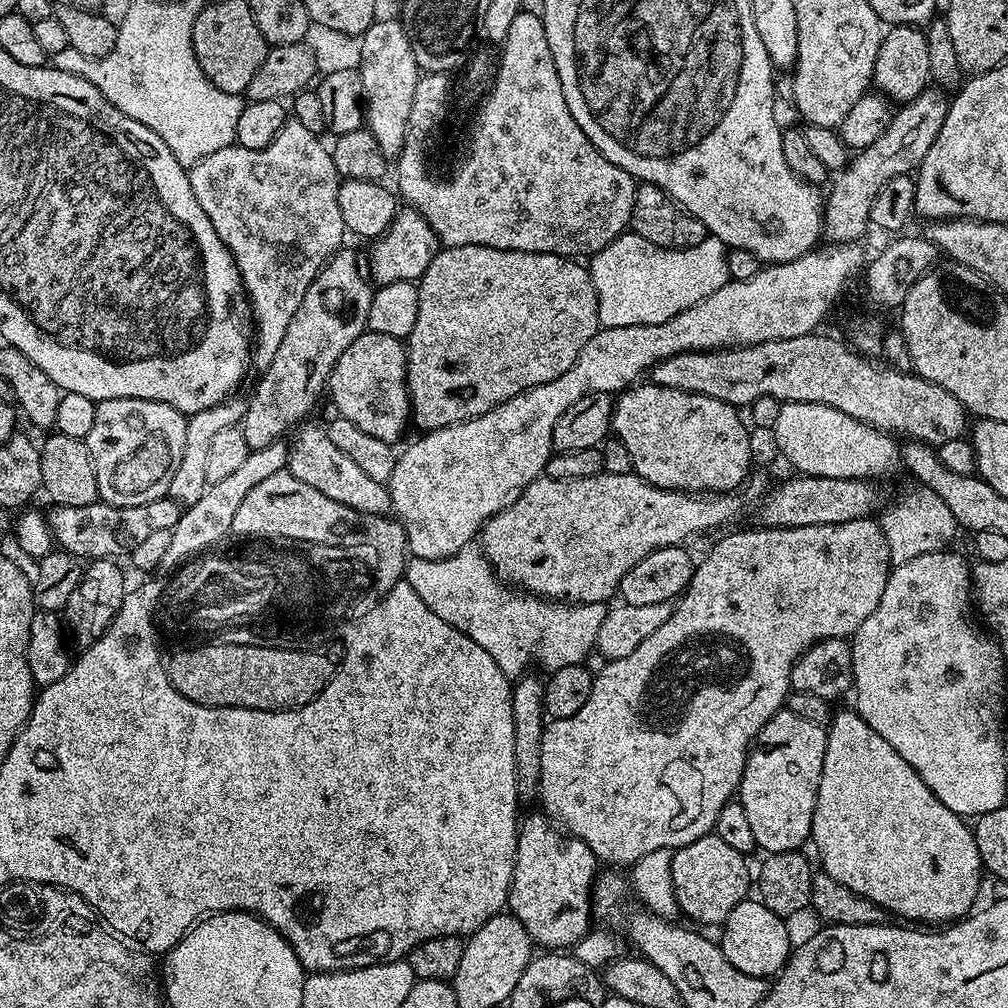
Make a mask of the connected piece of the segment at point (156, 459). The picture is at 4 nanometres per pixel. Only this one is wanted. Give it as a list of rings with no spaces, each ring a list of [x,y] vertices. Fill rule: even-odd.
[[[114,398],[101,400],[96,405],[94,426],[90,426],[86,437],[88,453],[96,468],[99,499],[114,506],[142,506],[168,495],[170,482],[182,463],[182,450],[186,450],[186,426],[188,416],[179,412],[173,404],[142,398]]]

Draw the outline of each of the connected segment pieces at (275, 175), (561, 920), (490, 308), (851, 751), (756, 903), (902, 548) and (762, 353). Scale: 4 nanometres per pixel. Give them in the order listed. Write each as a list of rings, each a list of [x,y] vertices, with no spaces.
[[[288,118],[270,146],[258,150],[239,146],[214,150],[214,154],[187,169],[190,190],[210,220],[210,226],[214,226],[218,238],[222,238],[230,250],[232,261],[240,272],[246,299],[252,305],[254,347],[250,356],[260,370],[274,362],[274,354],[278,354],[278,345],[286,335],[286,326],[290,326],[294,310],[302,306],[310,282],[314,282],[331,256],[341,251],[343,244],[340,243],[346,237],[342,210],[338,210],[342,177],[336,173],[331,151],[320,139],[317,133],[306,130],[302,122]]]
[[[543,811],[532,812],[521,819],[516,834],[516,861],[514,874],[508,891],[507,911],[526,926],[526,934],[532,939],[533,945],[544,950],[568,950],[587,936],[590,931],[588,925],[588,900],[590,904],[590,885],[593,883],[592,871],[598,867],[596,856],[586,842],[577,836],[570,836],[561,830]]]
[[[454,246],[441,247],[418,281],[418,319],[414,321],[414,330],[406,338],[408,353],[408,398],[410,401],[410,420],[420,430],[432,432],[436,428],[444,428],[447,424],[461,424],[463,420],[473,420],[476,416],[494,410],[502,402],[530,390],[534,386],[542,386],[546,382],[554,382],[558,374],[566,374],[570,366],[574,366],[574,358],[582,354],[582,346],[594,338],[600,328],[598,318],[598,294],[594,290],[591,271],[584,268],[579,259],[558,254],[542,254],[541,252],[519,252],[518,250],[498,250],[490,246]]]
[[[855,710],[837,711],[827,725],[826,731],[828,733],[826,758],[822,762],[822,778],[818,786],[818,798],[814,806],[810,837],[811,843],[813,845],[816,843],[816,852],[820,855],[819,867],[826,874],[830,874],[834,882],[842,882],[842,886],[854,890],[854,894],[874,902],[879,908],[883,908],[885,913],[892,915],[893,912],[894,915],[901,916],[904,919],[901,921],[904,922],[919,922],[924,926],[944,926],[969,915],[977,907],[976,895],[980,892],[980,872],[982,873],[976,833],[970,827],[969,821],[965,817],[954,814],[954,810],[950,810],[947,806],[942,806],[942,802],[934,798],[930,786],[926,786],[926,782],[918,778],[914,766],[910,766],[910,762],[906,762],[906,758],[902,758],[902,754],[898,754],[898,750],[894,750],[894,746],[890,746],[886,738],[882,738],[882,734],[870,730],[870,726],[860,717],[859,712]]]
[[[745,898],[724,919],[724,933],[718,936],[720,949],[726,954],[730,966],[742,970],[742,974],[761,978],[775,977],[794,948],[794,943],[788,937],[788,928],[784,924],[787,924],[785,917],[771,912],[759,899]]]
[[[920,488],[916,492],[908,492],[900,496],[892,505],[879,513],[878,523],[888,543],[893,565],[910,562],[910,558],[918,558],[918,554],[934,554],[943,552],[958,533],[958,525],[954,514],[950,514],[946,502],[938,498],[928,488]]]
[[[820,335],[762,342],[745,348],[719,348],[709,352],[674,354],[672,358],[666,358],[653,365],[650,369],[650,380],[651,383],[663,388],[718,398],[733,406],[741,406],[740,404],[750,406],[756,399],[767,396],[781,402],[810,402],[830,406],[834,410],[842,410],[842,414],[850,414],[850,418],[858,418],[863,424],[869,424],[871,428],[879,428],[881,432],[889,433],[893,437],[904,436],[903,438],[921,440],[923,444],[933,446],[945,444],[948,440],[959,440],[969,431],[969,413],[962,406],[962,402],[958,402],[954,394],[942,390],[942,386],[912,372],[899,372],[897,368],[885,366],[855,351],[851,343],[844,341],[843,344],[832,336]]]

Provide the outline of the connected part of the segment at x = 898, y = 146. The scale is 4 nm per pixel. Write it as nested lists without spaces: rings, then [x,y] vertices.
[[[929,86],[919,93],[914,99],[905,101],[892,115],[892,120],[882,136],[873,143],[860,151],[857,151],[843,171],[837,173],[833,179],[833,186],[830,194],[824,198],[824,226],[822,229],[823,237],[829,243],[846,244],[859,241],[860,236],[867,230],[869,231],[871,220],[869,218],[870,206],[878,190],[892,178],[909,175],[919,168],[922,158],[926,156],[930,146],[934,144],[938,131],[942,128],[948,113],[950,103],[949,97],[945,96],[943,89],[936,86]]]

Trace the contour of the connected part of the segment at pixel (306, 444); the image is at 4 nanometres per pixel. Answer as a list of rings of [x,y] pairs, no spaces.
[[[307,424],[295,433],[296,441],[291,441],[286,470],[294,474],[294,478],[302,478],[306,486],[314,486],[314,490],[326,494],[326,498],[342,502],[342,506],[350,506],[354,510],[375,516],[391,513],[392,495],[388,492],[388,485],[374,482],[374,478],[369,478],[352,459],[346,458],[346,454],[342,454],[342,450],[338,450],[338,446],[330,442],[327,427]]]

